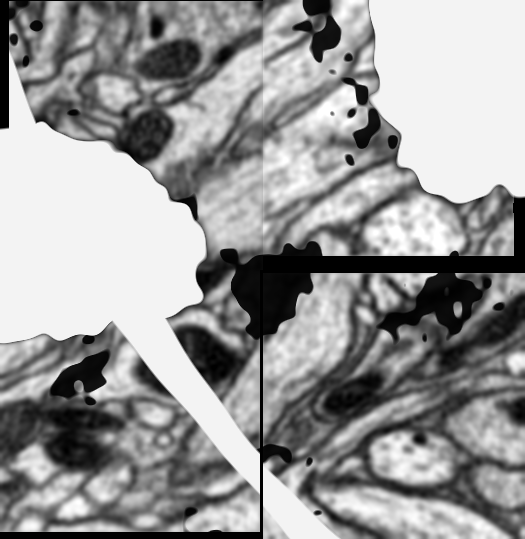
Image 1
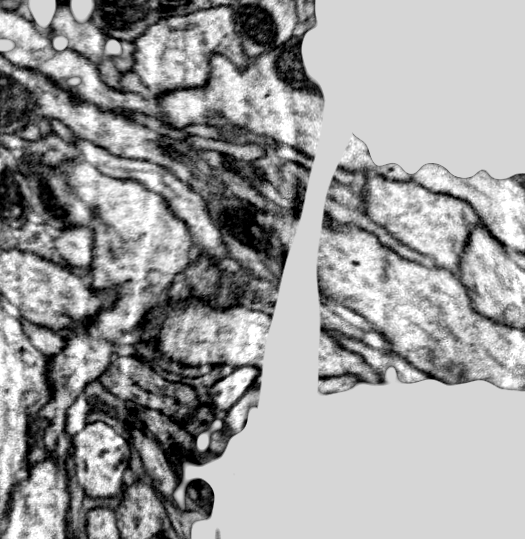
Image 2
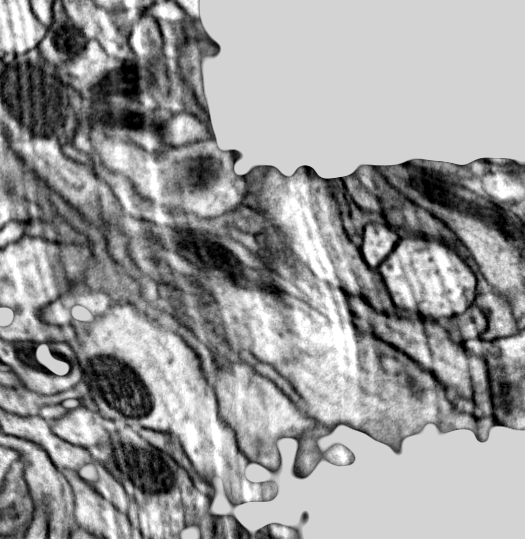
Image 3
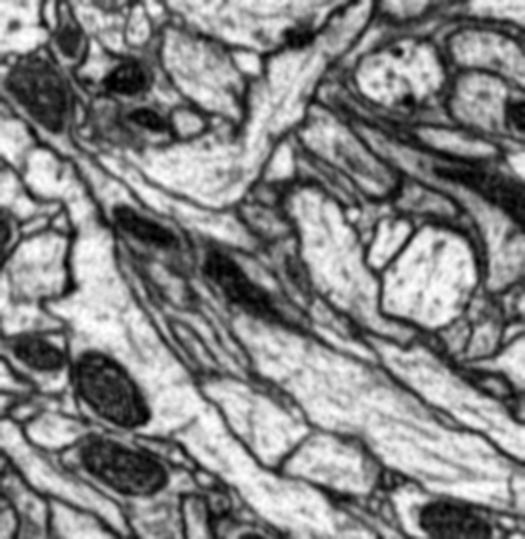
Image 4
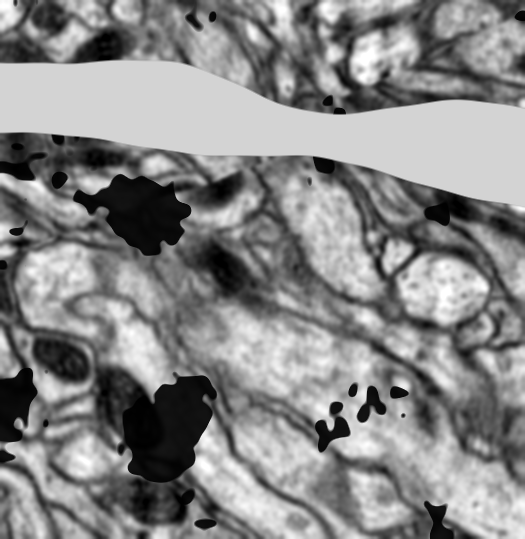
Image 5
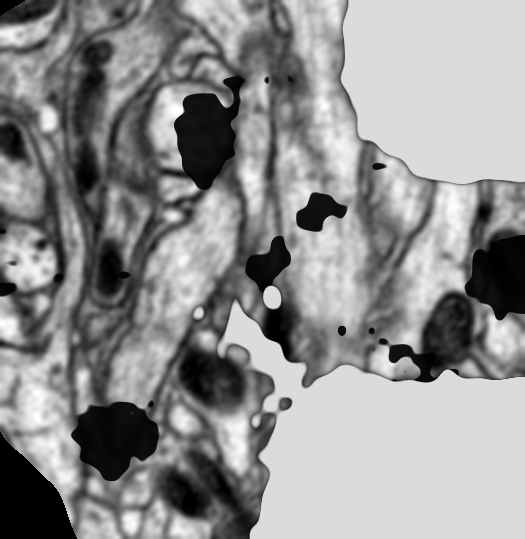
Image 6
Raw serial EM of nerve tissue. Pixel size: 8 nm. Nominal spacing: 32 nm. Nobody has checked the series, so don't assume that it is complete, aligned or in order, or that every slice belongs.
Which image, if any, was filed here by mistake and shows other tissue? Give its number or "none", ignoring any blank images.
none

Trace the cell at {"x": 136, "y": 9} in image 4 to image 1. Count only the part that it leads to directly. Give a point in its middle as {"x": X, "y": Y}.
{"x": 108, "y": 482}

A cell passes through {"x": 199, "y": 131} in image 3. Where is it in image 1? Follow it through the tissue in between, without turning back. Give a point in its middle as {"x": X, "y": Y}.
{"x": 151, "y": 413}

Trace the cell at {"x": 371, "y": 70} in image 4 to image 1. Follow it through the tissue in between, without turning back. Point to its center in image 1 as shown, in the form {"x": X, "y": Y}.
{"x": 409, "y": 457}

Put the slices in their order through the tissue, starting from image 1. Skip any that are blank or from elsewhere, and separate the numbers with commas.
1, 6, 5, 3, 2, 4

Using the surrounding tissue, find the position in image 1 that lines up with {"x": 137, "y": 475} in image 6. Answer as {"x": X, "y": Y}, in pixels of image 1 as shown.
{"x": 127, "y": 479}

